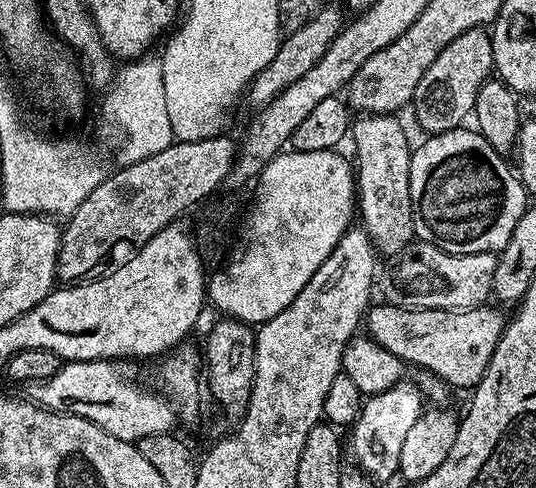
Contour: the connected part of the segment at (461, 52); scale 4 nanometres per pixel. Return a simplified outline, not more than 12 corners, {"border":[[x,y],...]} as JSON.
{"border":[[476,26],[423,72],[411,110],[424,133],[458,129],[493,73]]}

